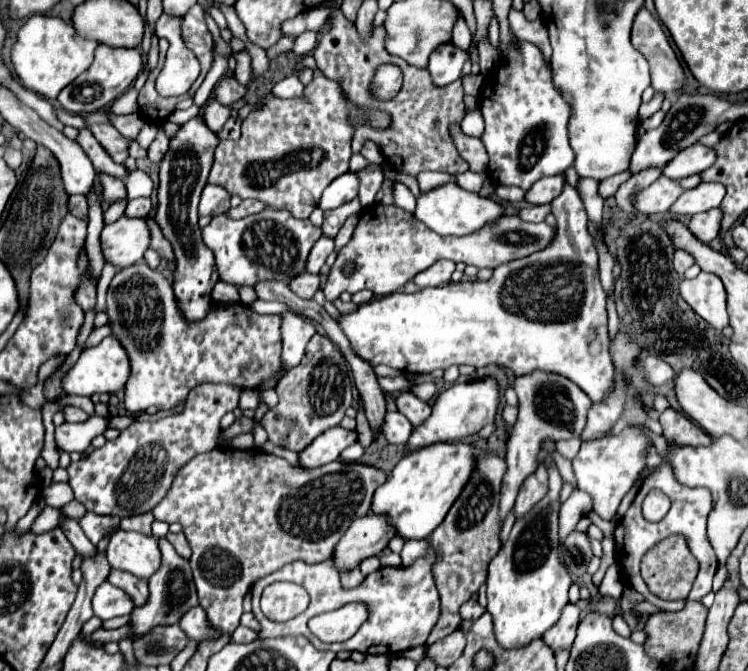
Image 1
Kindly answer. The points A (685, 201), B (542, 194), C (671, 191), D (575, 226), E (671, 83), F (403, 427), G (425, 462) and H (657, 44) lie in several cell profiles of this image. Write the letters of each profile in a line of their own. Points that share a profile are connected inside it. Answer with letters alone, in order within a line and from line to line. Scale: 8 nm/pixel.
A
B
C
D
E H
F
G

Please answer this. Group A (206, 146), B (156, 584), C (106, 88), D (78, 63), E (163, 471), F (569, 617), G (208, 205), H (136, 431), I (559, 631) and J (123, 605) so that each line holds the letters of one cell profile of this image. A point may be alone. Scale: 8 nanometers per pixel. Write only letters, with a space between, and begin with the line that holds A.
A
B
C
D
E H
F I
G
J

